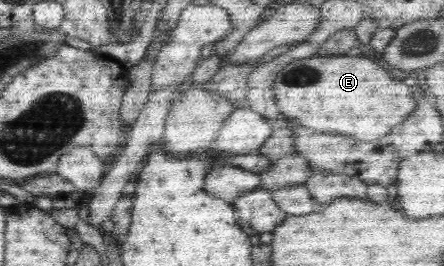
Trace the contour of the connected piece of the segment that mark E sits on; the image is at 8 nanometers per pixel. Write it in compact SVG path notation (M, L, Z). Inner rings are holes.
M310 56L301 60L292 61L285 65L276 74L274 79L274 96L280 113L290 120L300 119L300 125L310 127L320 133L344 133L354 136L360 141L372 141L388 135L392 127L402 123L416 109L414 86L404 84L402 80L390 76L388 68L378 58L371 59L364 56Z

